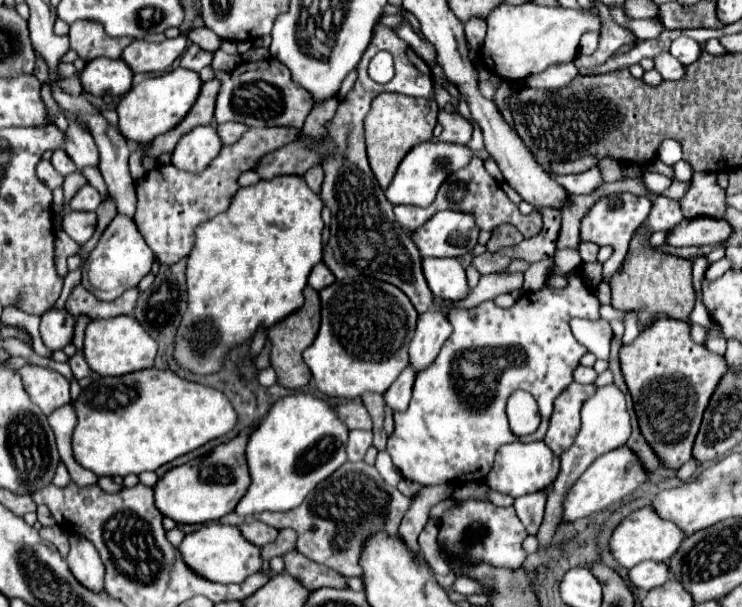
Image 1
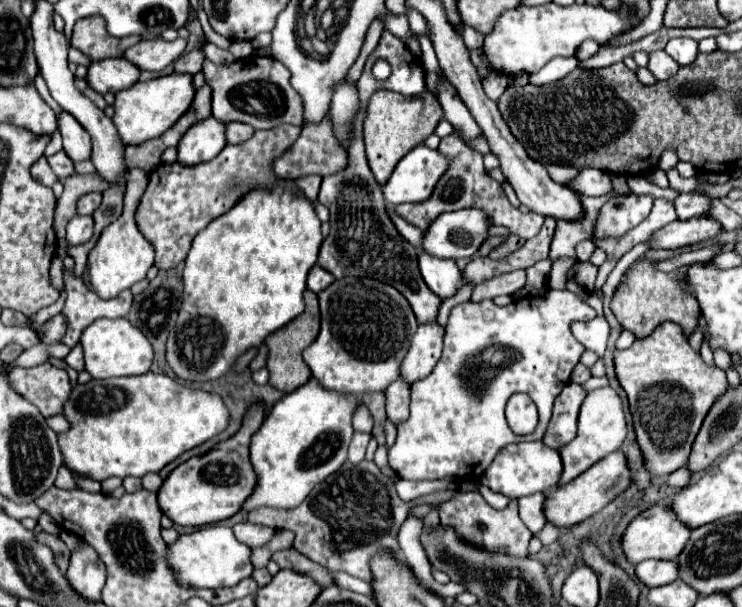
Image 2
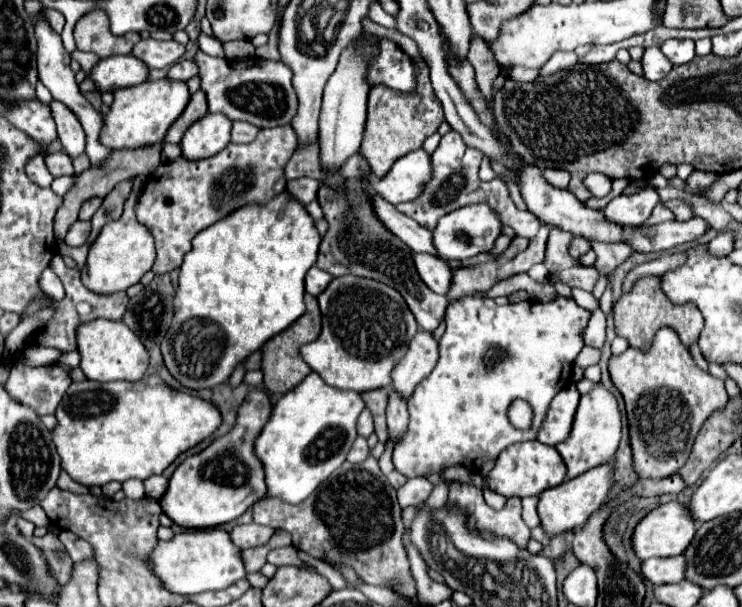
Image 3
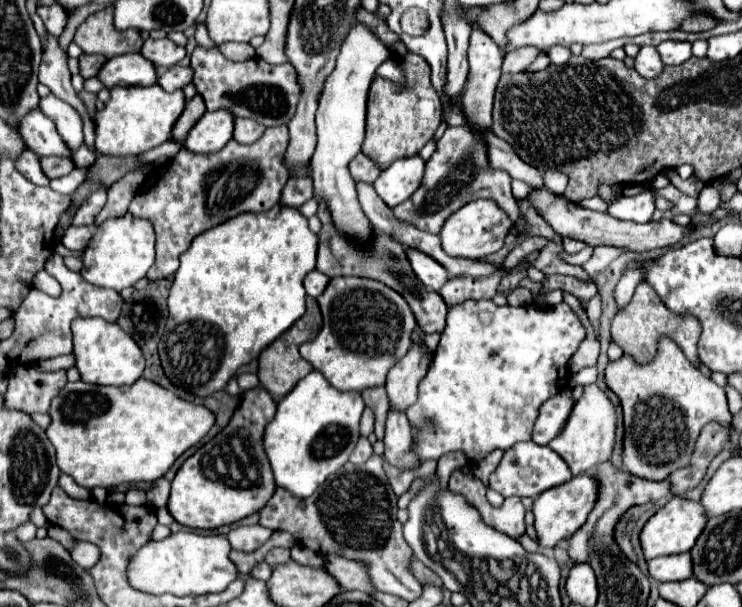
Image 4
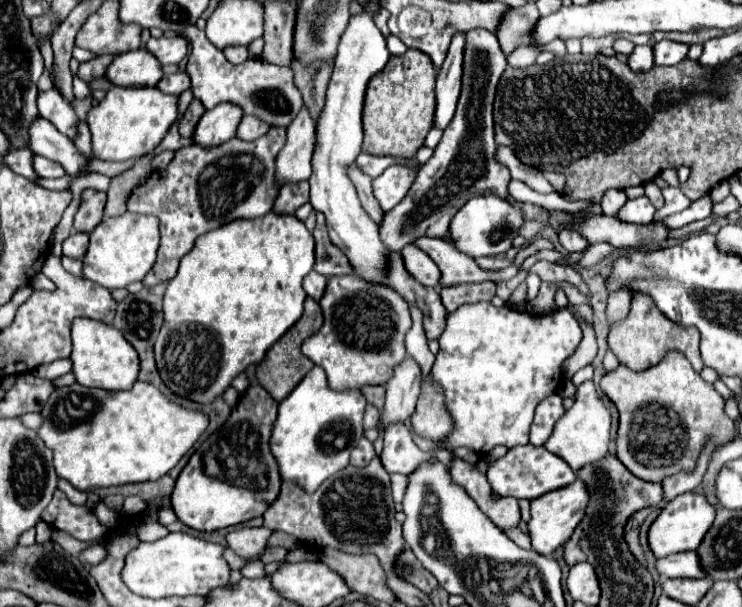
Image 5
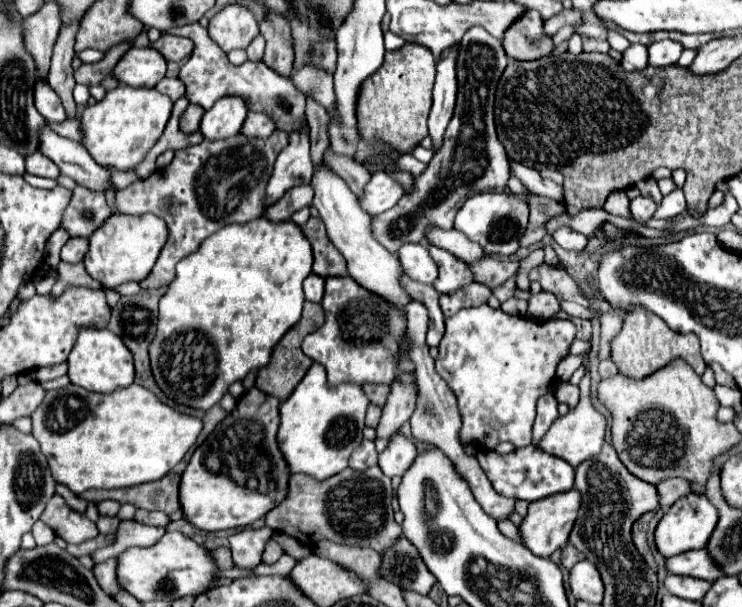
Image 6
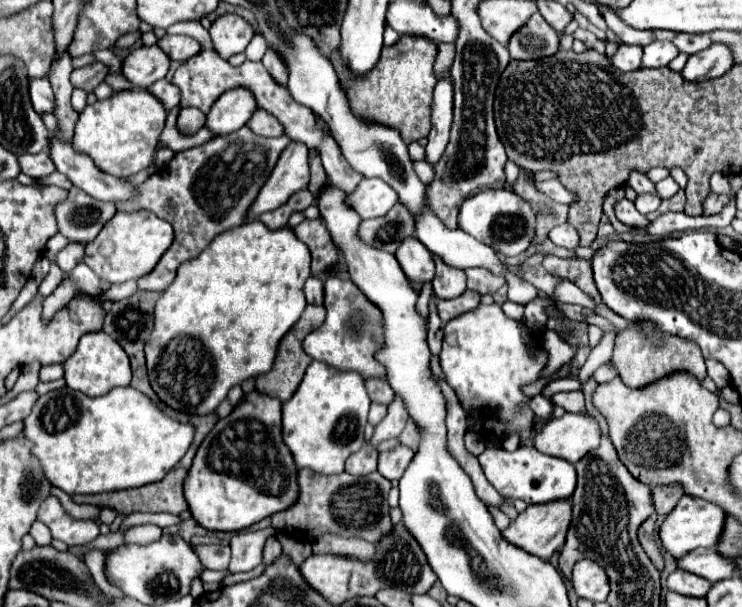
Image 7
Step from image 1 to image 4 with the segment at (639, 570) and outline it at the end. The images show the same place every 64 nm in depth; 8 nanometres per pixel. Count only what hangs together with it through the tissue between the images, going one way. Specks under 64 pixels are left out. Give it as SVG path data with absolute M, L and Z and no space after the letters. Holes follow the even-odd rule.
M674 554L648 560L648 574L656 582L678 582L692 576L692 558L690 554Z

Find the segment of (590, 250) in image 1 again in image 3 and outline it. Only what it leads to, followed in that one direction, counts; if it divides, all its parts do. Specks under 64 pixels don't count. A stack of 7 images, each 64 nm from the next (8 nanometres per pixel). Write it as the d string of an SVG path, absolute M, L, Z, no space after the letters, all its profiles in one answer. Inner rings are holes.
M576 238L576 240L570 244L570 254L572 254L574 258L580 258L580 256L586 254L588 250L592 250L592 246L590 246L590 242L584 240L584 238Z

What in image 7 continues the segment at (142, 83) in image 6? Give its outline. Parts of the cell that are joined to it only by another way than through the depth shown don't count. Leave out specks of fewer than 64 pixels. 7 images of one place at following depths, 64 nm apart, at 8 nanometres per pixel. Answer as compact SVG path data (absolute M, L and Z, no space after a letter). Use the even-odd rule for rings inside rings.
M142 46L132 50L122 62L122 74L136 88L150 88L156 80L162 80L170 68L170 58L158 46Z

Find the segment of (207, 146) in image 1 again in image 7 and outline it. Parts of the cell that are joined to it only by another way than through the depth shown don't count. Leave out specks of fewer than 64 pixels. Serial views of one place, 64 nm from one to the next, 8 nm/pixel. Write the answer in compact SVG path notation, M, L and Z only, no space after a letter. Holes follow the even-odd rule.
M244 88L224 92L206 116L206 128L214 136L226 136L240 130L256 110L254 96Z

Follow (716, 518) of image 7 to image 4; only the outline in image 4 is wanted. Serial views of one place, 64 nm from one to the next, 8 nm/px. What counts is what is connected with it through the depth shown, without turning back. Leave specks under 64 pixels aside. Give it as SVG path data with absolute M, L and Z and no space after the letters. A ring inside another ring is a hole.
M674 496L654 516L650 516L650 520L644 524L644 528L640 532L640 544L642 544L644 558L650 560L656 556L688 552L692 548L692 544L696 542L696 536L700 536L704 524L706 524L706 516L704 516L704 508L700 506L700 502L682 500L682 498Z

